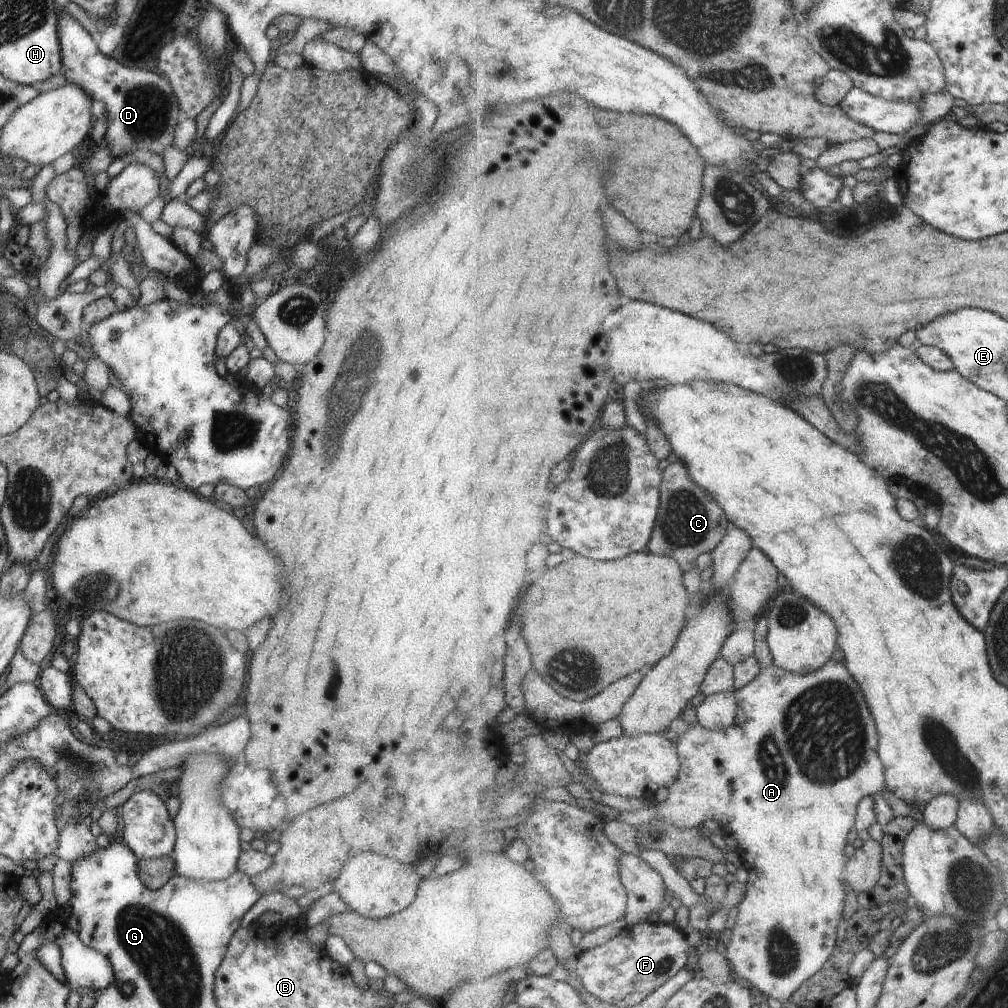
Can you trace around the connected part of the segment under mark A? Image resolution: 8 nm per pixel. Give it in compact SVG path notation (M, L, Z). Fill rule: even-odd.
M829 661L821 670L804 675L783 670L773 664L770 668L763 669L761 674L749 686L746 686L738 693L735 692L735 694L737 694L738 702L741 704L741 708L745 710L747 716L747 724L743 726L743 734L747 734L745 736L745 740L747 741L730 742L729 730L725 730L725 732L712 731L711 729L702 727L700 724L690 727L685 734L681 734L678 740L674 742L682 758L682 767L678 780L668 788L669 796L667 800L661 802L654 809L644 808L641 811L619 811L590 798L575 798L568 793L566 787L562 786L546 787L538 793L533 793L533 795L535 799L541 798L549 802L578 806L584 811L590 811L599 818L605 819L606 822L625 822L625 824L631 826L642 825L643 823L650 823L651 821L659 819L669 821L680 829L692 829L697 827L701 828L701 824L705 824L707 820L716 820L725 834L732 835L738 842L738 850L746 862L744 868L749 871L748 879L745 882L745 898L737 906L738 915L732 929L731 942L727 946L727 958L732 964L736 978L744 978L760 992L787 1005L791 1002L794 992L799 990L799 987L803 986L806 980L813 978L827 964L827 961L830 960L834 953L835 942L837 942L837 928L841 924L843 910L845 910L845 900L847 898L847 890L845 890L846 864L849 860L845 857L847 838L849 838L851 830L856 828L859 803L865 797L874 797L888 788L886 783L886 769L878 753L879 746L877 746L877 740L879 740L879 736L877 736L875 720L871 716L871 710L867 706L867 700L863 696L861 686L849 674L849 670L845 668L845 664Z

